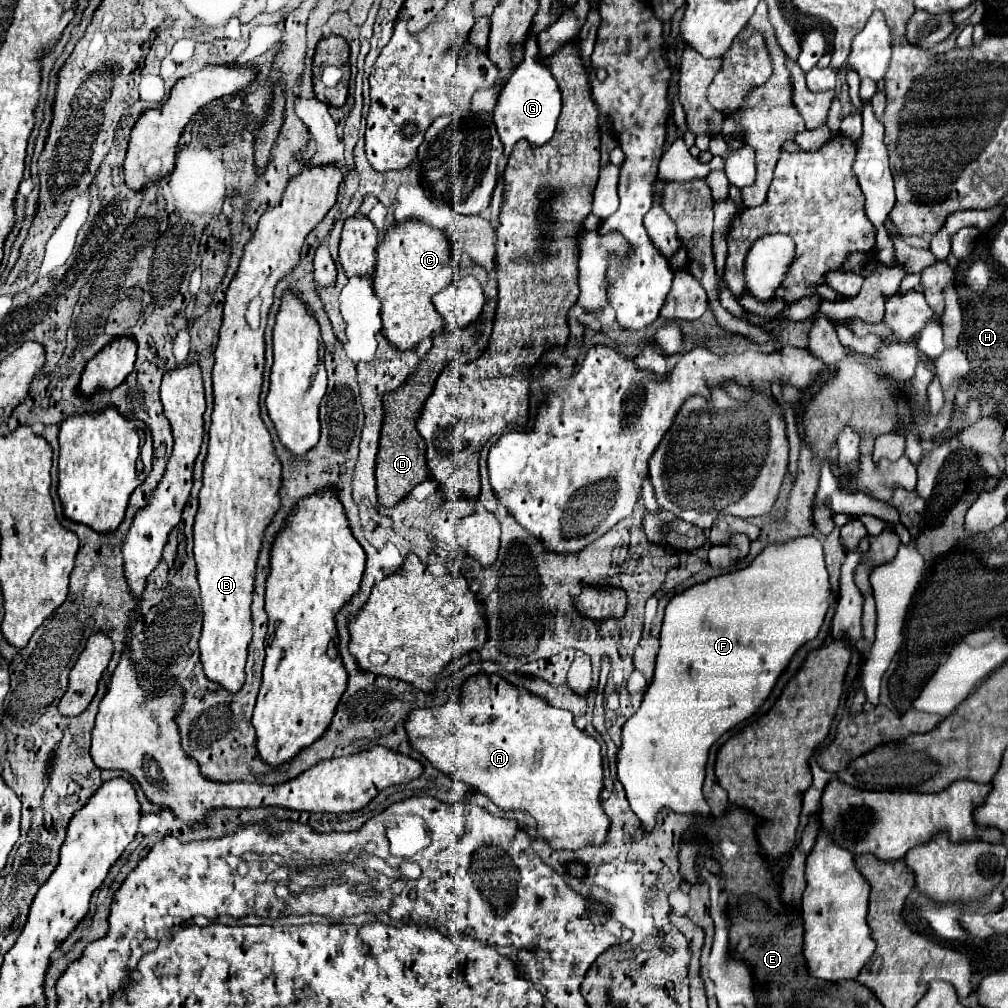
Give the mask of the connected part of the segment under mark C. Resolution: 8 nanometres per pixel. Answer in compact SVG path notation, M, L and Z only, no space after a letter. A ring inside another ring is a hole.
M406 220L392 226L378 248L376 272L372 276L374 292L380 298L382 334L398 350L410 350L420 340L430 338L444 324L432 304L432 296L454 280L450 264L450 242L444 232L420 220Z

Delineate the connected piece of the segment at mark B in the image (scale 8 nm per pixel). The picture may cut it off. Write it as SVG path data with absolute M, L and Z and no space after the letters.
M334 164L304 166L298 176L292 176L278 206L266 210L258 222L252 240L244 246L244 254L234 280L228 286L224 302L224 322L220 328L220 342L216 348L216 364L212 370L214 382L214 412L210 426L208 456L204 462L204 484L200 490L200 508L194 524L194 554L198 566L198 582L202 596L204 624L198 640L200 664L204 676L230 694L236 694L244 684L244 664L248 654L248 644L252 638L252 592L256 578L256 562L262 548L262 538L276 512L280 510L280 486L282 486L282 466L274 454L274 444L270 432L260 416L258 396L264 372L264 328L268 320L270 306L274 302L274 286L278 280L292 272L300 262L300 248L308 232L328 214L336 204L338 186L342 182L342 170Z

